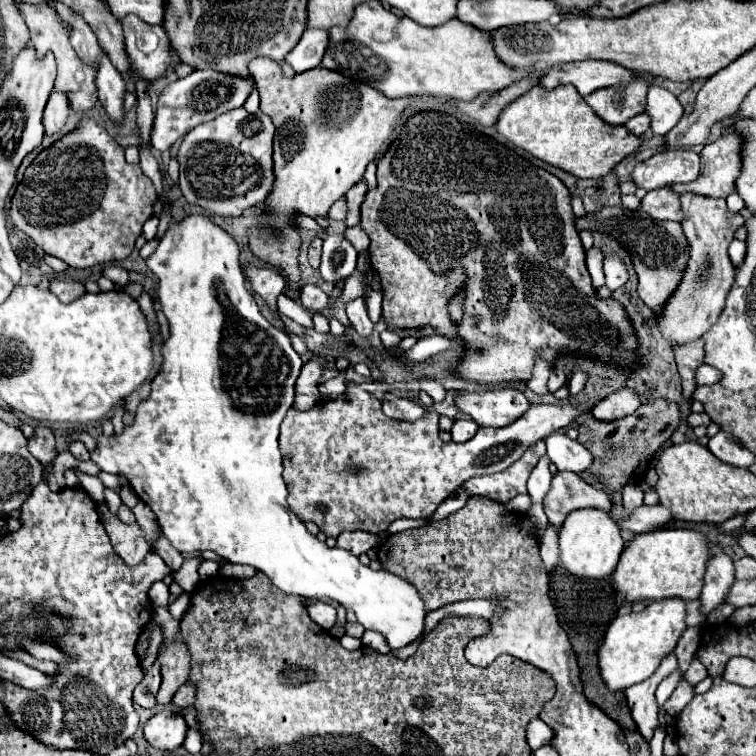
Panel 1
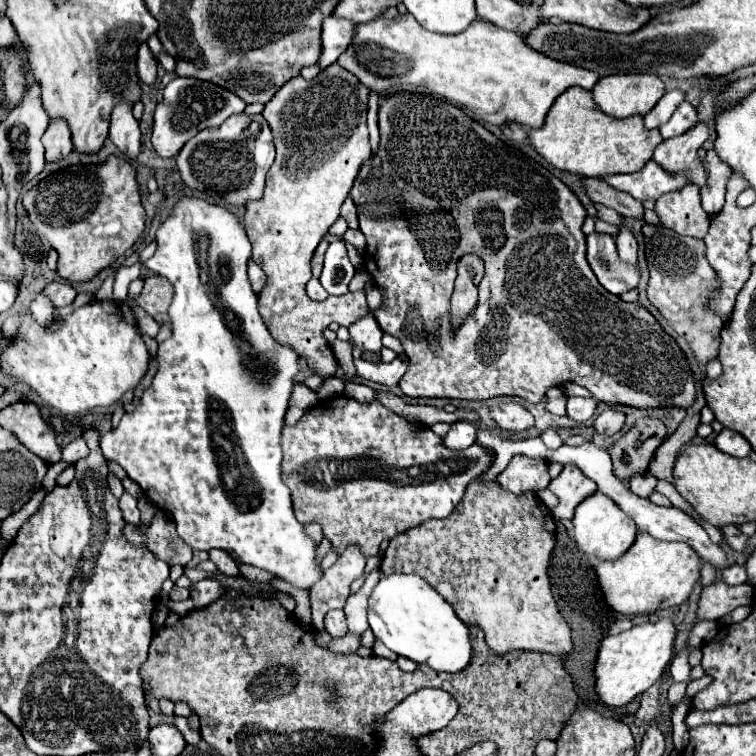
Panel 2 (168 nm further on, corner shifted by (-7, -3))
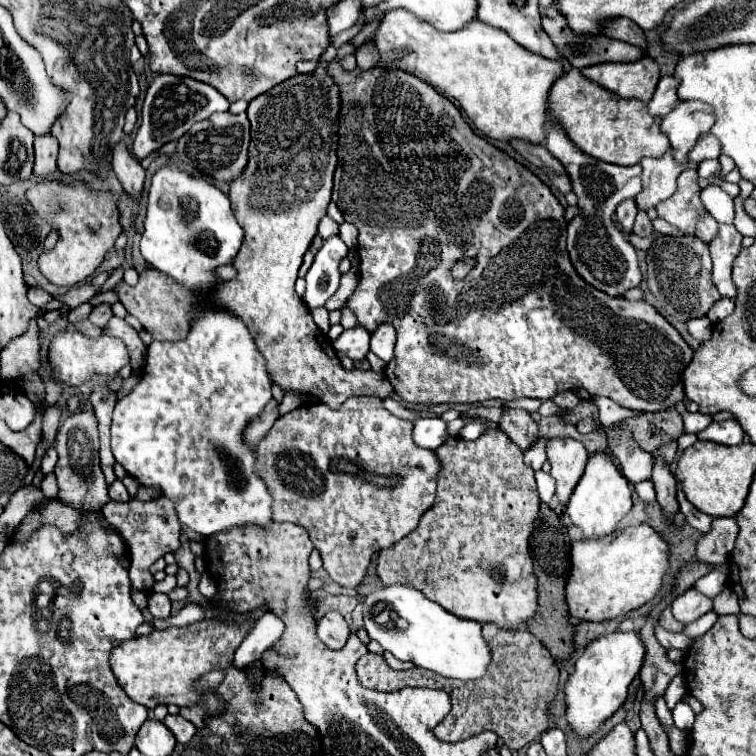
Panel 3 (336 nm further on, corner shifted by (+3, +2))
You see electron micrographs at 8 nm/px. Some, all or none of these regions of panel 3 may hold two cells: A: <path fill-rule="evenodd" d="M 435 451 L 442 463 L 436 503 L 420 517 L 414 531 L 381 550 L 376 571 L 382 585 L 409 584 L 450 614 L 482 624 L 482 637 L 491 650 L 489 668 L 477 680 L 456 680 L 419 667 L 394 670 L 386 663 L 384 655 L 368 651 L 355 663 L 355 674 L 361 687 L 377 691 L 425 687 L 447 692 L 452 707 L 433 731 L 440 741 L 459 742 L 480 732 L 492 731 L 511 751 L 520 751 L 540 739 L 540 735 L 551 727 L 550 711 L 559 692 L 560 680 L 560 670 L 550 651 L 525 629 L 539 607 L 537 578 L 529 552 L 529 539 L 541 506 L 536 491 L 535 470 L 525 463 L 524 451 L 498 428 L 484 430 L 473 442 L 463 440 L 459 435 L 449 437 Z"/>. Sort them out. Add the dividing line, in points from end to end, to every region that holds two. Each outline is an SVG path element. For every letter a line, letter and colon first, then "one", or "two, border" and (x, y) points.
A: two, border (483, 625), (490, 622), (502, 629), (518, 630), (524, 628)

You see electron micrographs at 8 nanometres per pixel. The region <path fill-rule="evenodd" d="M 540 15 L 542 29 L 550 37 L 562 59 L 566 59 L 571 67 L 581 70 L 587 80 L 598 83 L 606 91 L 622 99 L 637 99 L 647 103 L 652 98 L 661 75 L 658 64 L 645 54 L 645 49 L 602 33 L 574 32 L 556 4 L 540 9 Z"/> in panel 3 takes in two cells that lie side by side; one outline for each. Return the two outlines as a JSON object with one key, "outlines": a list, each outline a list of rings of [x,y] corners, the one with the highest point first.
{"outlines":[[[[553,4],[545,9],[540,9],[541,24],[544,32],[550,37],[554,47],[556,47],[562,59],[566,59],[567,63],[571,64],[571,67],[577,70],[582,70],[588,66],[594,66],[596,64],[603,64],[605,62],[619,62],[629,63],[641,60],[646,55],[645,49],[639,48],[639,46],[628,44],[622,40],[610,38],[605,34],[589,34],[574,32],[564,15],[559,12],[556,4]]],[[[647,55],[635,62],[605,62],[588,66],[581,73],[587,80],[598,83],[615,96],[644,103],[652,98],[661,78],[658,64]]]]}

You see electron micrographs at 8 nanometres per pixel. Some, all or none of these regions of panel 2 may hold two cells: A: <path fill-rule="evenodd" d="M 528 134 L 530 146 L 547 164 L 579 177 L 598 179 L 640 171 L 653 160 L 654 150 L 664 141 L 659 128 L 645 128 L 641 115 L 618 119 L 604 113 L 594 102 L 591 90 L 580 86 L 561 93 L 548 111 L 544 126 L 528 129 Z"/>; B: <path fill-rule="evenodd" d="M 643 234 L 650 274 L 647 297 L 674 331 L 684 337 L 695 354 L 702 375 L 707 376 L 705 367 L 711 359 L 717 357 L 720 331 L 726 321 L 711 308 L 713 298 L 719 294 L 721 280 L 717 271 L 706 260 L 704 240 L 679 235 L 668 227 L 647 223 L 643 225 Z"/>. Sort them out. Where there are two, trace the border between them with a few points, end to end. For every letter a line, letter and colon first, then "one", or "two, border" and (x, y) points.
A: one
B: one

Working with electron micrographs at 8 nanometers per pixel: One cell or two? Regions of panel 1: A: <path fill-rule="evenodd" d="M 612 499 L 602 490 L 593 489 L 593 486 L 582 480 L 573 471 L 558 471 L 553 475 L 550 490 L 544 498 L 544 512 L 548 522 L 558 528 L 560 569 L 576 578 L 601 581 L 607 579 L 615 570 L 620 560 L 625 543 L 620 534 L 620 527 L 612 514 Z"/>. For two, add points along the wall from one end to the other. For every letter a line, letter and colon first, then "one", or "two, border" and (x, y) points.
A: two, border (611, 514), (604, 513), (595, 508), (582, 508), (572, 512), (558, 528)

